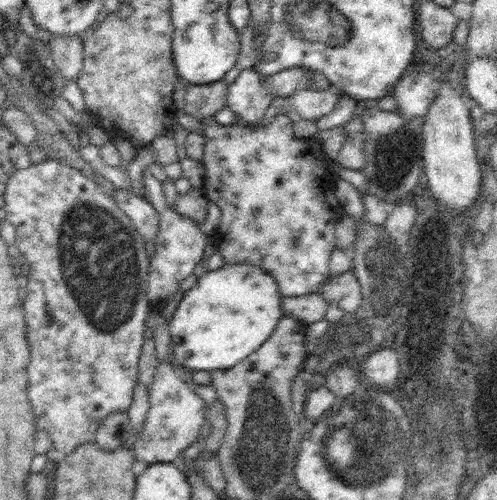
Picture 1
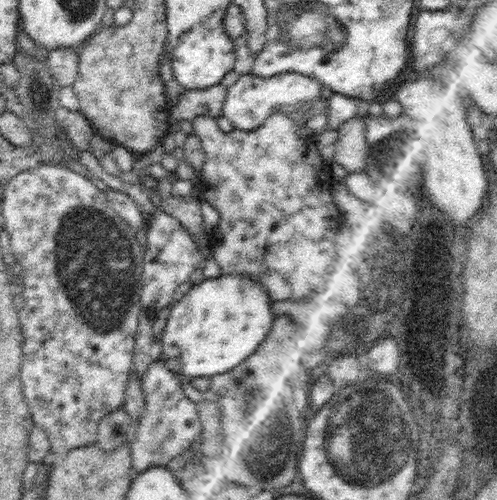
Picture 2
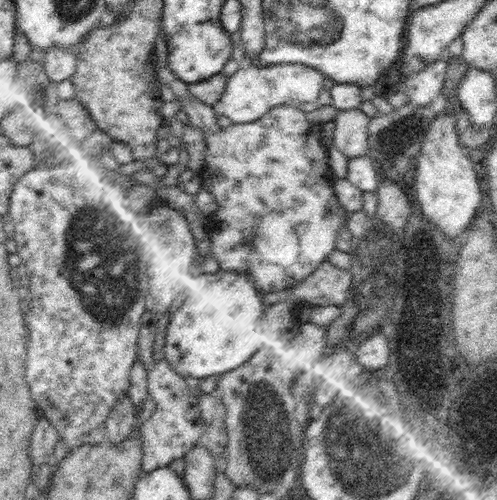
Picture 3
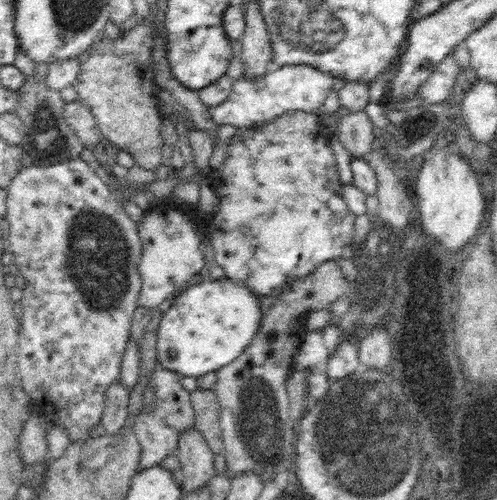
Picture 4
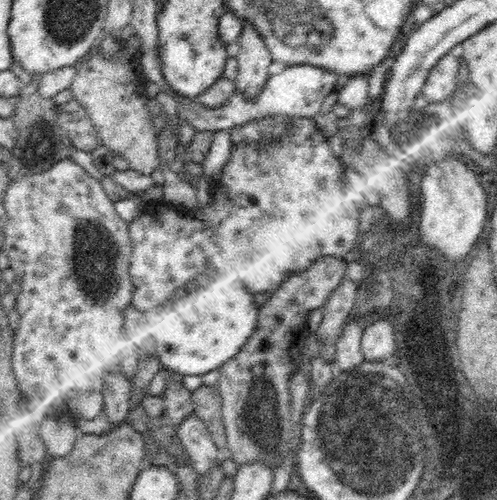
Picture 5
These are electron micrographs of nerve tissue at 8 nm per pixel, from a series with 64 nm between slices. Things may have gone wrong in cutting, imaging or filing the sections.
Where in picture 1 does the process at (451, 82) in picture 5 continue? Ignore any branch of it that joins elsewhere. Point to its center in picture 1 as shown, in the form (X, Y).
(415, 92)

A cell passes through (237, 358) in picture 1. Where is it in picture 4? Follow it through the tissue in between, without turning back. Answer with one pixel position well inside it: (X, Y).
(210, 325)

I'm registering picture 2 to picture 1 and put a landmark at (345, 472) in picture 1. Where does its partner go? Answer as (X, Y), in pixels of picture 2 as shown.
(348, 467)

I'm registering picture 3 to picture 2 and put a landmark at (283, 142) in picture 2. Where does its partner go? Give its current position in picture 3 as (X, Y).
(282, 133)

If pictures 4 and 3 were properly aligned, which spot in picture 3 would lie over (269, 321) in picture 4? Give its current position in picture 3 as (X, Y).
(263, 319)

